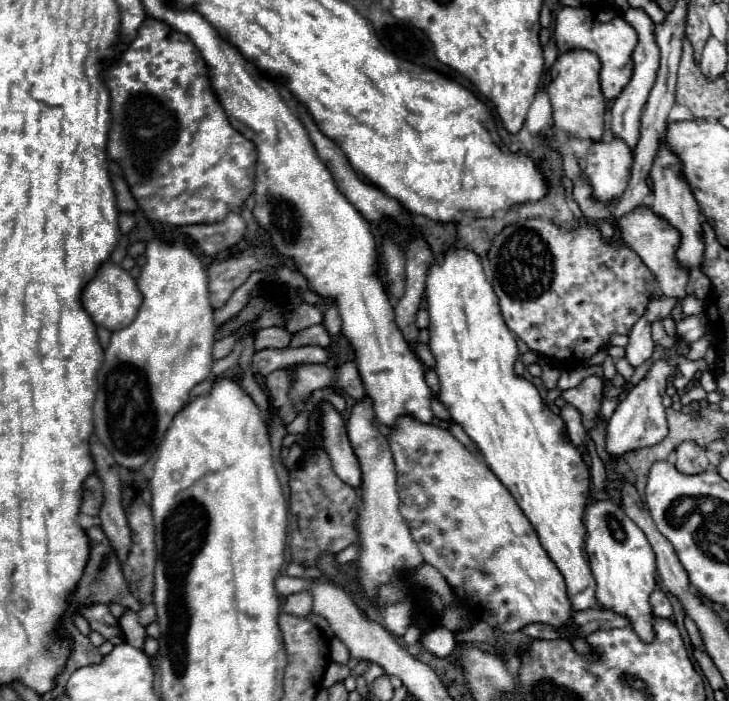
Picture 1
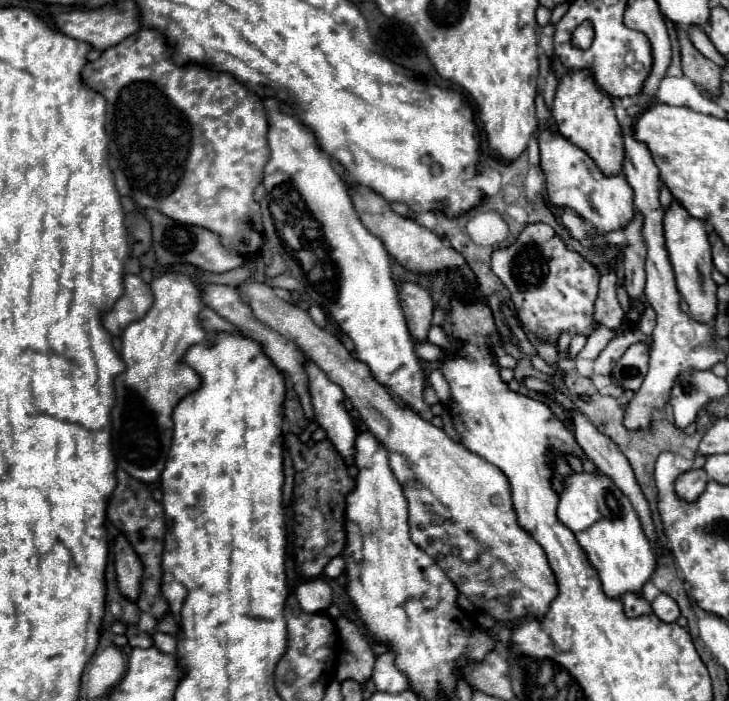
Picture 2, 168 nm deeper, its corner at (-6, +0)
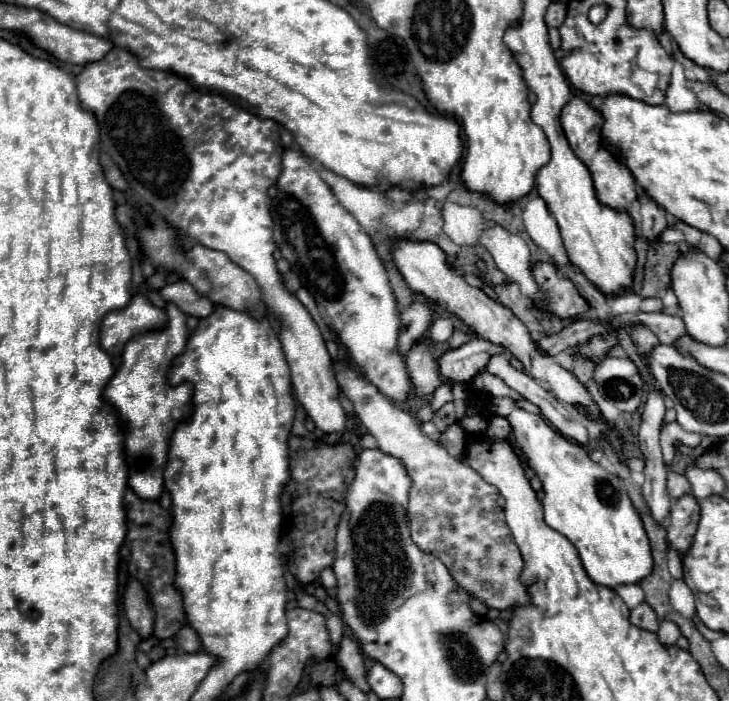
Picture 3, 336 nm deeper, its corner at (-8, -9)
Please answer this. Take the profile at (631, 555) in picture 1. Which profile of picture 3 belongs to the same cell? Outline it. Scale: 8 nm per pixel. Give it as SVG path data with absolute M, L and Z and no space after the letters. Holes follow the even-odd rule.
M487 398L485 402L495 406L497 416L509 420L515 448L543 484L545 522L577 548L589 578L601 586L615 588L617 584L635 584L649 576L653 570L649 540L623 480L595 464L583 446L555 432L541 416L519 408L513 398Z

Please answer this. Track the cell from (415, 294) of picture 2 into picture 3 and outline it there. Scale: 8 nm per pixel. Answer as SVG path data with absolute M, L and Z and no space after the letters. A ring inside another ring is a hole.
M417 344L407 356L407 372L417 398L429 398L441 384L437 362L429 352L429 346Z

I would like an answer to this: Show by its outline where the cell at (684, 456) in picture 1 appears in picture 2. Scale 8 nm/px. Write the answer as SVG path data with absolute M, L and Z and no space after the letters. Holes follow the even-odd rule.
M689 469L677 477L675 491L681 499L693 501L703 493L707 481L709 481L709 477L705 477L705 469Z

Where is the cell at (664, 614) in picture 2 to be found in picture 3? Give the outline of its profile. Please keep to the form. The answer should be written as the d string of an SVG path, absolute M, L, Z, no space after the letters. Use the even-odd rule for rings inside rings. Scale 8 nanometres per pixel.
M665 620L665 622L661 622L661 628L659 628L657 636L659 636L659 642L663 646L673 646L677 642L677 638L679 638L679 628L673 622Z

